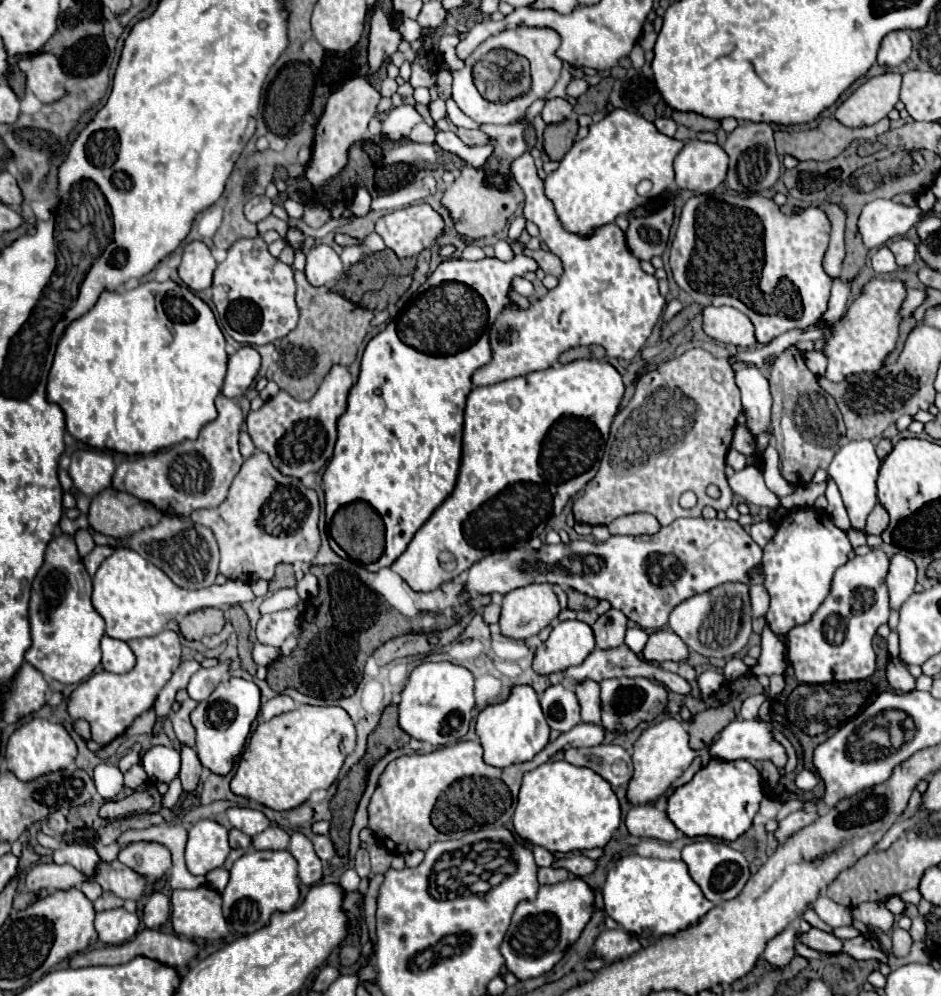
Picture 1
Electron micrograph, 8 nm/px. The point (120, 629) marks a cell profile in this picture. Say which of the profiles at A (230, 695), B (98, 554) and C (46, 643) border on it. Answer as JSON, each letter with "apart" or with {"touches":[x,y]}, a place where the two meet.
{"A":"apart","B":{"touches":[101,563]},"C":{"touches":[95,608]}}

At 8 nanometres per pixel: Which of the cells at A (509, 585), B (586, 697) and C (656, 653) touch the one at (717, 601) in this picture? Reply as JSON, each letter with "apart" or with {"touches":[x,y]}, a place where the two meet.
{"A":{"touches":[701,593]},"B":"apart","C":{"touches":[679,638]}}

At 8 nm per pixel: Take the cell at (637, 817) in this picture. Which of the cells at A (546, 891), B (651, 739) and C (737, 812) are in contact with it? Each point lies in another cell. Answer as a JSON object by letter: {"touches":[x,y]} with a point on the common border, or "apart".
{"A":"apart","B":{"touches":[643,804]},"C":{"touches":[671,821]}}

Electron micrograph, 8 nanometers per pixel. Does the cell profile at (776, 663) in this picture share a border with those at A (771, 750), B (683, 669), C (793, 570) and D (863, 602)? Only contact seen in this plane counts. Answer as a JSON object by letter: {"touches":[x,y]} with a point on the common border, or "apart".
{"A":"apart","B":"apart","C":{"touches":[773,632]},"D":{"touches":[786,655]}}

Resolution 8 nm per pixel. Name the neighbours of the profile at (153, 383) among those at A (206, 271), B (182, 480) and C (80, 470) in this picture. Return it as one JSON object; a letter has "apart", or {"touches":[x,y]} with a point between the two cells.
{"A":{"touches":[192,289]},"B":{"touches":[199,431]},"C":{"touches":[100,449]}}

